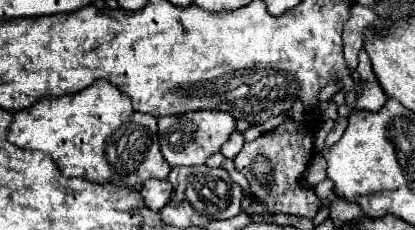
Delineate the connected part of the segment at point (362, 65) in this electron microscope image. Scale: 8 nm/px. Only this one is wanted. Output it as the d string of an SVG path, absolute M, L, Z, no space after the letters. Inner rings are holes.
M361 49L359 51L359 67L357 67L359 75L361 75L361 81L363 81L363 95L357 97L357 105L355 107L347 107L347 105L341 105L337 111L339 115L347 117L353 109L367 109L367 111L379 111L385 101L389 99L385 95L385 91L381 89L373 69L371 69L371 61L369 61L369 55Z

